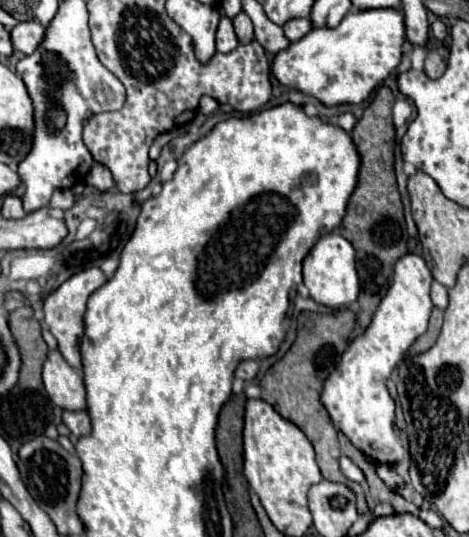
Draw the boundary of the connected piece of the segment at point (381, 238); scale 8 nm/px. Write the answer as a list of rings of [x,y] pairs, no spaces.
[[[380,87],[372,103],[364,109],[362,119],[356,123],[352,131],[352,139],[360,151],[360,173],[358,173],[358,187],[354,189],[350,201],[348,201],[348,213],[342,221],[342,237],[352,241],[356,249],[356,271],[360,273],[360,285],[362,295],[360,297],[360,311],[358,311],[358,323],[368,325],[378,301],[386,295],[390,279],[392,279],[392,267],[394,263],[408,253],[408,233],[404,223],[404,211],[402,201],[396,185],[394,175],[394,125],[392,125],[392,103],[394,95],[388,87]]]

